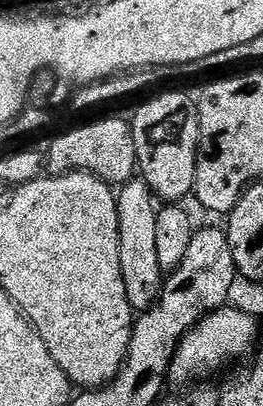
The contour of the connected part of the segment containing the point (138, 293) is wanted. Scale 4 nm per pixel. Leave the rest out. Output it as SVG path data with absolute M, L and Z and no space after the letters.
M131 180L116 194L118 200L118 243L120 244L120 272L128 304L136 312L145 312L159 301L164 281L160 260L156 260L156 199L141 180Z

